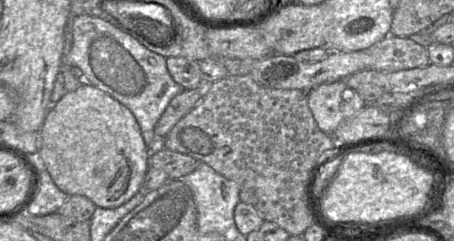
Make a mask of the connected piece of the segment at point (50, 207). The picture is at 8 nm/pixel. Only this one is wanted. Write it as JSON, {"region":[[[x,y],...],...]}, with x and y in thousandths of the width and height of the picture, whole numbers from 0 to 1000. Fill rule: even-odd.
{"region":[[[84,676],[88,768],[81,772],[59,851],[57,876],[75,896],[123,884],[156,813],[134,793],[117,755],[101,697]]]}

